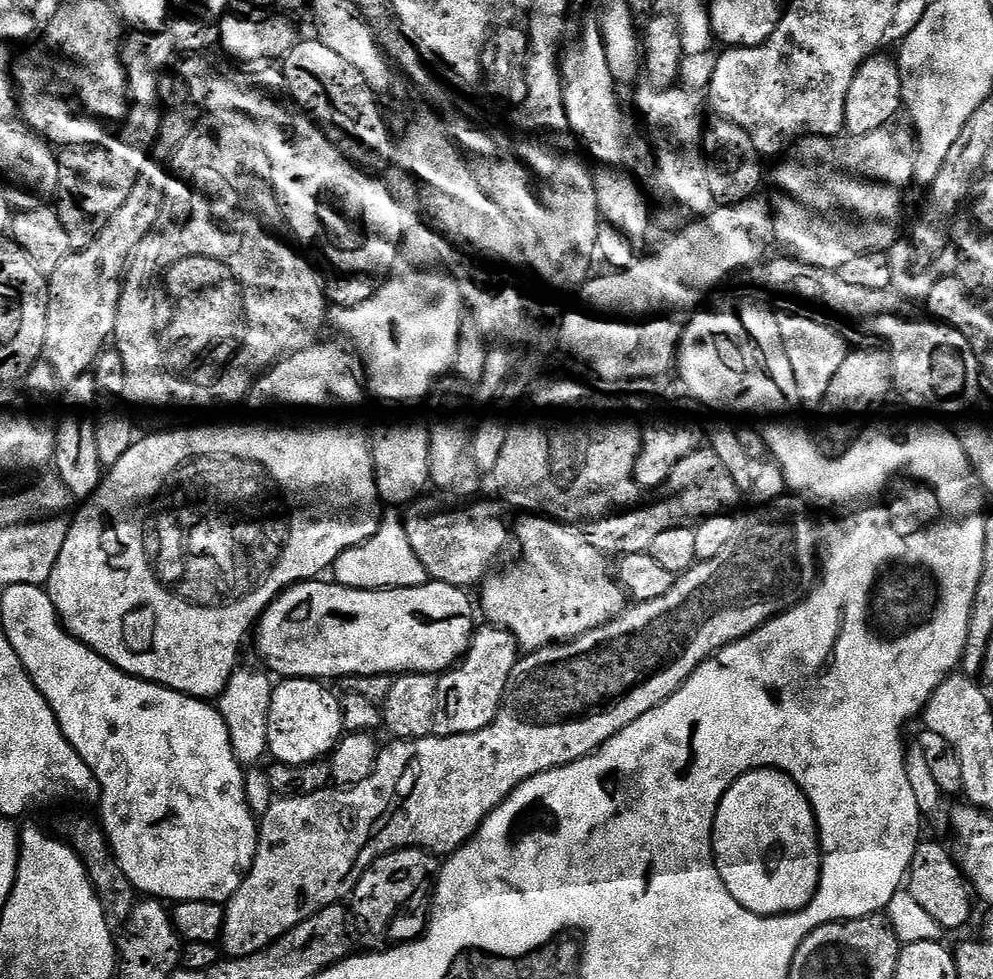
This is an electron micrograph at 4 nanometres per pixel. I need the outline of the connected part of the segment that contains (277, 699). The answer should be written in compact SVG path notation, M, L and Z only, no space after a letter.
M284 678L273 687L270 722L268 723L268 750L278 764L302 766L315 764L331 757L340 737L345 735L340 709L341 697L331 692L319 680Z

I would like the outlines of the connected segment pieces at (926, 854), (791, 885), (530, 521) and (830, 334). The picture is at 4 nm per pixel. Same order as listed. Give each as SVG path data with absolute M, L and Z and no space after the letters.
M925 839L916 848L912 867L906 877L906 891L923 907L943 930L964 928L972 920L974 892L961 865L940 844Z
M774 768L747 772L723 796L712 828L712 852L730 896L759 916L800 912L820 885L823 851L813 806L789 775Z
M524 514L519 517L521 520L517 522L516 528L514 524L514 540L520 543L520 561L517 562L513 568L508 568L505 572L500 572L489 575L487 580L483 583L483 586L479 589L480 592L480 604L478 600L478 608L484 611L484 616L489 625L494 628L502 628L505 632L508 632L513 638L515 638L517 644L525 653L536 652L539 648L548 648L551 644L564 644L567 640L576 640L579 636L584 636L587 632L596 632L599 628L607 626L611 620L616 620L624 612L624 598L626 600L626 592L621 587L619 579L614 575L613 569L608 569L609 561L606 556L595 549L594 546L588 544L587 539L582 535L579 536L575 532L575 527L569 526L567 523L559 520L547 518L539 514Z
M777 315L778 330L782 334L782 342L786 350L786 358L790 358L790 366L794 369L794 380L798 382L795 395L804 404L823 405L826 390L830 390L830 382L834 382L834 374L838 374L842 362L848 357L850 345L844 341L840 332L835 332L828 324L815 320L812 316Z

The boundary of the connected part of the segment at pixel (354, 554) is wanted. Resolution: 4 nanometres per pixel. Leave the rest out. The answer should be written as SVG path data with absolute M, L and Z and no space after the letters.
M385 515L374 539L350 552L344 552L334 565L335 583L343 588L362 592L382 592L393 588L421 588L429 583L429 576L406 538L404 520L401 517Z

